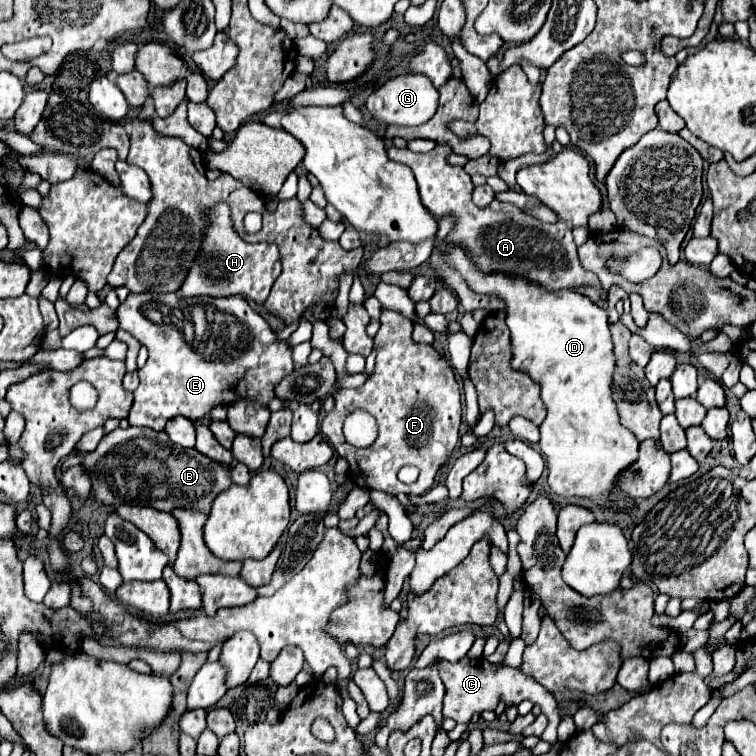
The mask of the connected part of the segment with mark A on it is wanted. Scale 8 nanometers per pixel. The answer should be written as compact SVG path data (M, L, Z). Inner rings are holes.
M436 144L436 148L426 154L396 146L388 148L388 156L392 160L408 164L412 168L424 206L428 206L432 214L438 214L438 218L442 218L444 214L456 216L456 226L448 234L448 240L460 242L472 254L472 258L476 258L476 264L482 270L492 268L506 274L532 278L534 282L538 280L550 290L594 286L600 292L602 300L608 302L608 292L602 288L596 274L582 268L576 254L576 244L572 240L572 228L568 226L568 222L558 220L556 224L546 224L522 212L520 208L514 208L512 204L504 202L500 202L500 210L478 208L472 202L474 184L470 182L470 176L462 166L452 166L448 162L450 154L452 148L448 144Z

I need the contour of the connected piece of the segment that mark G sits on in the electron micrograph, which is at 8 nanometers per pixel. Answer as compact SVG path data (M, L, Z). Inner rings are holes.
M404 74L404 76L394 76L386 80L380 88L376 88L368 100L366 100L366 110L372 114L372 118L382 124L396 124L396 126L416 126L424 124L426 120L432 118L438 106L438 90L428 82L428 76L424 74Z

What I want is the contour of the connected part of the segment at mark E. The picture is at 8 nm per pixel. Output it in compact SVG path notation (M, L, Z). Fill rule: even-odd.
M142 292L142 294L128 294L128 298L118 306L116 310L116 318L118 318L118 328L130 332L138 342L142 342L148 352L150 352L150 360L146 362L144 368L138 370L138 376L140 376L140 386L134 390L134 404L130 408L130 414L128 414L128 422L132 426L148 426L148 428L154 428L154 430L164 430L166 422L172 420L174 416L186 416L190 418L192 422L196 420L202 420L214 406L218 404L232 404L240 398L248 398L248 400L256 400L260 402L262 406L268 408L270 400L274 398L274 388L278 386L278 382L288 376L292 370L294 370L294 360L292 360L292 348L286 340L278 340L278 334L270 328L270 324L248 304L248 300L244 296L222 296L222 298L210 298L210 296L196 296L196 298L180 298L178 294L152 294L152 292ZM196 306L196 342L188 342L188 336L184 334L184 310L190 310Z

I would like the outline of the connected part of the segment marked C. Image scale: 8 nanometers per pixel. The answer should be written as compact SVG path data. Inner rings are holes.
M483 657L480 659L462 658L458 662L440 662L440 678L444 678L444 684L448 686L448 698L444 700L444 716L454 718L460 724L468 724L474 714L484 710L496 710L496 704L500 698L506 704L518 704L520 700L530 700L532 704L538 704L542 712L548 716L548 726L540 738L543 741L554 744L556 742L556 730L560 724L560 712L558 704L552 692L548 692L542 684L538 684L532 676L524 676L521 670L514 670L506 664L490 664Z

